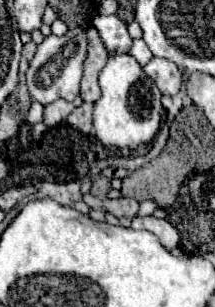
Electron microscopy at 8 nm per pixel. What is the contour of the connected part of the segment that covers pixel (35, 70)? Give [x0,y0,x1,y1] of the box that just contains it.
[27,26,87,104]

